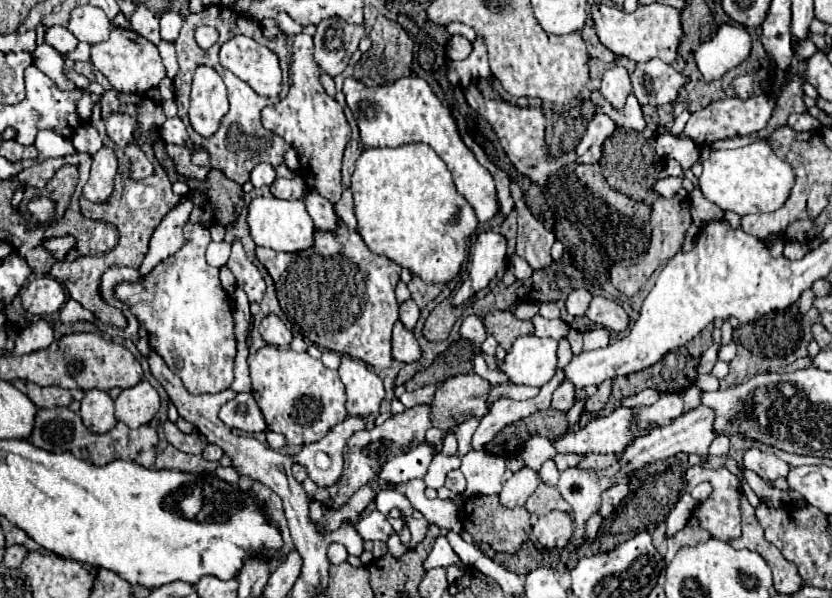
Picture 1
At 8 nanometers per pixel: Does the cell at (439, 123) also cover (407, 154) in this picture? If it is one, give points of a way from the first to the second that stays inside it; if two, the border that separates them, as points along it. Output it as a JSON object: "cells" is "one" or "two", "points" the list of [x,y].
{"cells":"two","points":[[365,148],[399,147],[408,143],[425,143],[429,145],[436,151],[438,157],[446,163],[458,193],[470,205]]}

